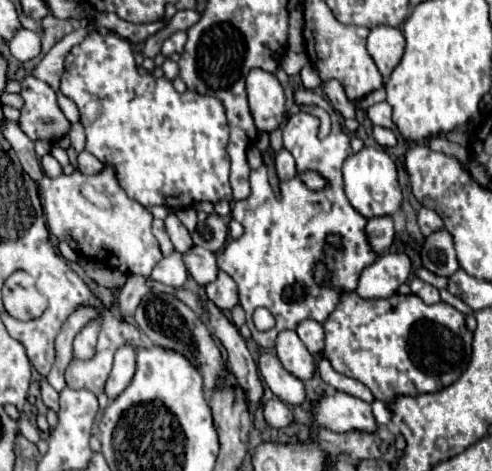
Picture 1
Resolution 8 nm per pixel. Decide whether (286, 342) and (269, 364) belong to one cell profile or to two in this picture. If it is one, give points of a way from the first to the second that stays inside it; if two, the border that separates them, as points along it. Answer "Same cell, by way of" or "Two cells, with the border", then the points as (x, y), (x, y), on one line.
Two cells, with the border (274, 352), (288, 372), (291, 372), (296, 378), (305, 381)

